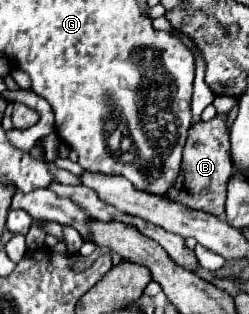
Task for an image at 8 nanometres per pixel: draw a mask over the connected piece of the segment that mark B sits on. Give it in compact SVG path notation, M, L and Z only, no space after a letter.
M215 115L211 121L193 123L183 151L183 167L175 185L163 195L189 209L205 211L215 217L225 215L227 183L231 179L231 155L227 155L227 115Z

